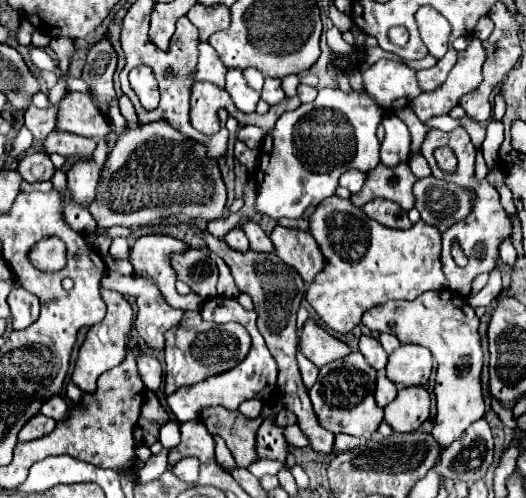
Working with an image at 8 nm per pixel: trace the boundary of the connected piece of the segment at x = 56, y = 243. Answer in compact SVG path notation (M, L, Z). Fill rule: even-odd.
M48 236L30 248L28 258L40 272L58 272L66 266L66 246L60 238Z

